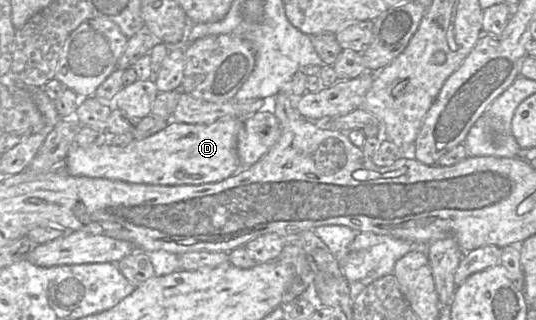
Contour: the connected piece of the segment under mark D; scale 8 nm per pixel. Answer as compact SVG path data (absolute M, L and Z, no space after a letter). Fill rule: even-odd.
M225 116L210 125L170 121L161 131L127 146L110 143L82 147L73 144L64 161L71 176L106 178L162 186L201 185L223 181L240 169L237 136L242 119Z

